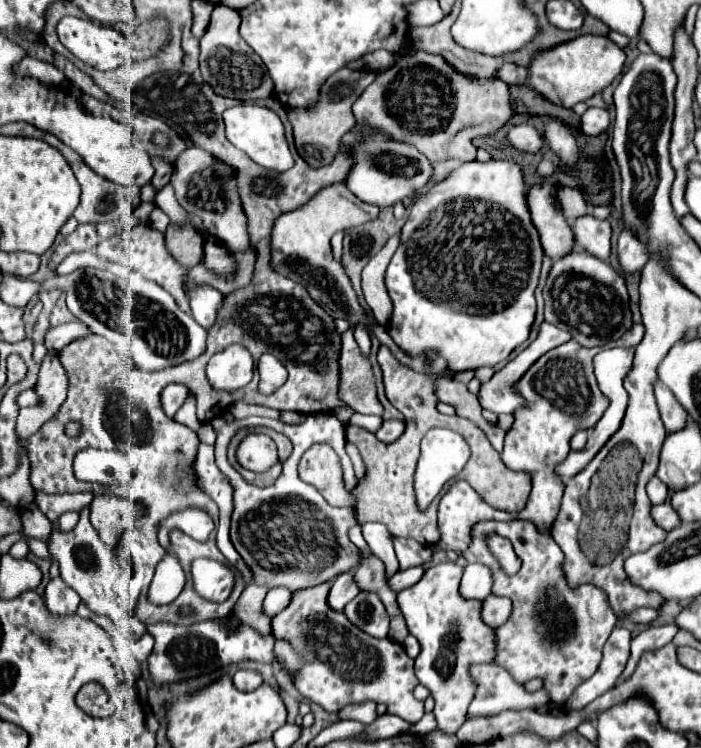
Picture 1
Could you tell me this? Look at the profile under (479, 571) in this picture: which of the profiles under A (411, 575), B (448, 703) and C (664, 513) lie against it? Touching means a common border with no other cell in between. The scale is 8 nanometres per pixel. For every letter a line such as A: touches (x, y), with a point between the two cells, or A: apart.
A: apart
B: touches (460, 594)
C: apart

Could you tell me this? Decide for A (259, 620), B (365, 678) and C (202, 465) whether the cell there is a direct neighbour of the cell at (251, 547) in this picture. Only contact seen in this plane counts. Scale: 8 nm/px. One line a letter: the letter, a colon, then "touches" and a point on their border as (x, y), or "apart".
A: touches (261, 585)
B: touches (323, 582)
C: touches (231, 515)

